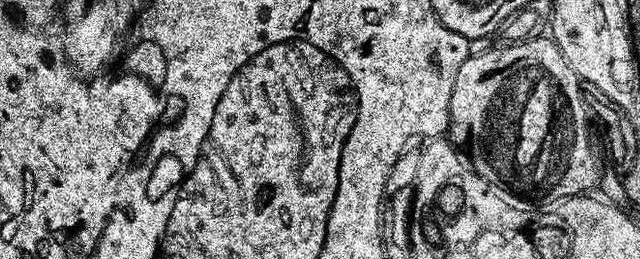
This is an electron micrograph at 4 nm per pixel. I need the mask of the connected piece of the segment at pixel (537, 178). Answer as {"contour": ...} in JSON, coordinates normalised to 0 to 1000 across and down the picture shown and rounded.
{"contour":[[[842,143],[778,170],[769,193],[731,216],[708,324],[698,517],[717,564],[730,548],[736,575],[733,625],[742,668],[784,710],[806,753],[825,749],[830,764],[866,780],[875,757],[903,764],[928,737],[923,730],[936,703],[936,641],[923,583],[927,517],[920,498],[914,386],[908,386],[908,305],[895,278],[889,232],[883,232],[877,185],[870,185],[859,143]]]}

